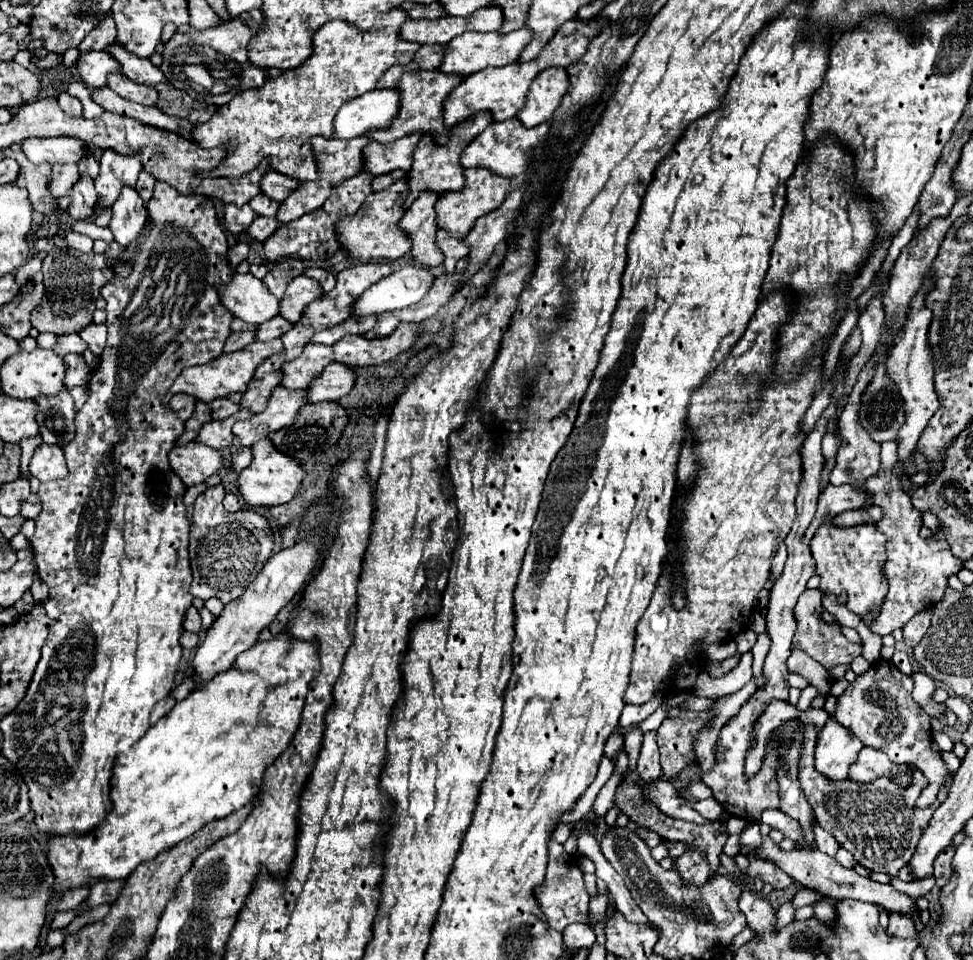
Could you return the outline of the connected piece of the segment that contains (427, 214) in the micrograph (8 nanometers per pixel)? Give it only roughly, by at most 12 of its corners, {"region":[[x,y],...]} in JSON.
{"region":[[421,191],[401,227],[413,239],[413,257],[437,267],[445,255],[435,243],[439,193]]}

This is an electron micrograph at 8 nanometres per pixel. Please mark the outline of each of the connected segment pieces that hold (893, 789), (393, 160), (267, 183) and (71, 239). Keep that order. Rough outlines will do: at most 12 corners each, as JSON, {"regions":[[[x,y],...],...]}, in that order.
{"regions":[[[805,725],[801,785],[817,823],[869,871],[897,875],[949,785],[831,781]],[[419,135],[395,143],[369,141],[365,169],[373,175],[413,163]],[[267,171],[261,191],[285,201],[301,185],[279,171]],[[69,231],[67,247],[91,253],[93,239],[83,233]]]}

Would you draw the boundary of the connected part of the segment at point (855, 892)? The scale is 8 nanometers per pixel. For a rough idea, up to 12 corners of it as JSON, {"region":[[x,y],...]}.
{"region":[[765,837],[773,859],[803,887],[835,899],[857,899],[913,915],[913,899],[893,885],[845,869],[821,851],[781,851]]}

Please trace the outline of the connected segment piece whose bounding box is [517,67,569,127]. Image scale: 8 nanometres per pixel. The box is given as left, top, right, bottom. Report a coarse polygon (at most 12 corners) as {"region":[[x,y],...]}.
{"region":[[561,67],[537,75],[517,119],[525,127],[551,121],[569,91]]}

